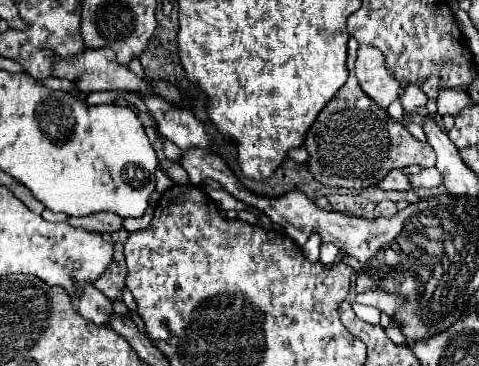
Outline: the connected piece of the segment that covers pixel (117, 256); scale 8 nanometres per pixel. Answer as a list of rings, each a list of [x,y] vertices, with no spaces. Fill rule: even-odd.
[[[114,244],[114,256],[108,270],[94,282],[94,286],[106,294],[110,300],[122,298],[122,286],[126,280],[126,264],[122,254],[122,244]]]

